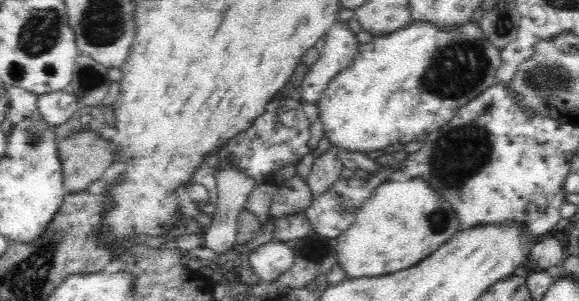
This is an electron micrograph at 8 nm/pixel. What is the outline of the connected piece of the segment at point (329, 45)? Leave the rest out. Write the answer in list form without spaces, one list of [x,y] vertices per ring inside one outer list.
[[[337,21],[329,31],[316,41],[320,57],[309,67],[301,80],[302,99],[314,103],[321,95],[328,81],[351,65],[359,42],[347,23]]]

